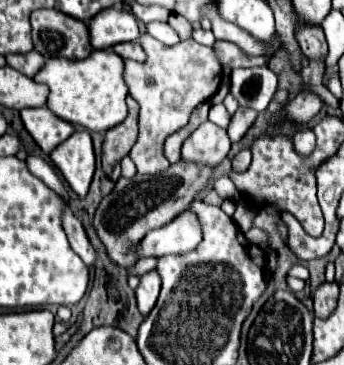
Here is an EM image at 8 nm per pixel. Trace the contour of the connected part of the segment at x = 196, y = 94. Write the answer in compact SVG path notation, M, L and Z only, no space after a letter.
M144 32L140 34L138 42L148 56L146 62L140 64L134 60L124 60L124 82L128 86L128 94L140 104L140 134L128 156L140 174L154 174L170 166L162 152L164 140L186 126L192 110L200 102L206 102L214 96L222 78L222 68L212 48L194 40L184 40L176 46L164 46Z

